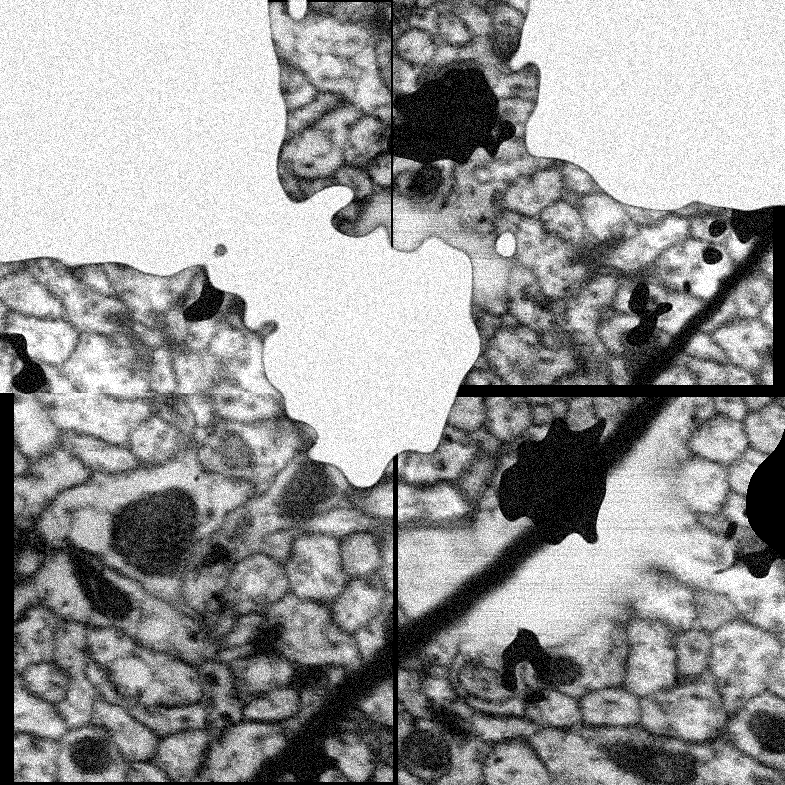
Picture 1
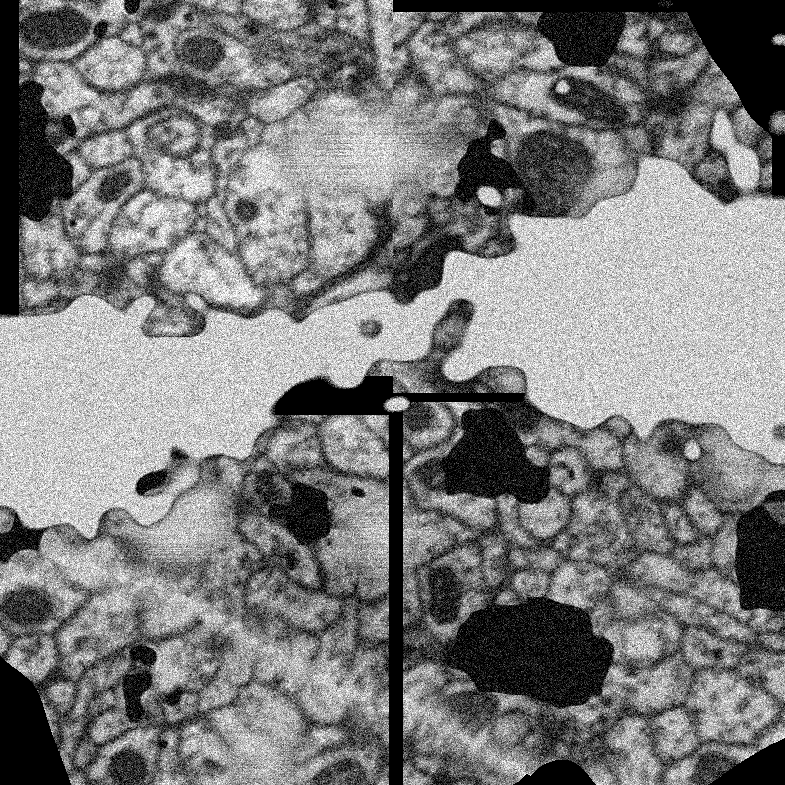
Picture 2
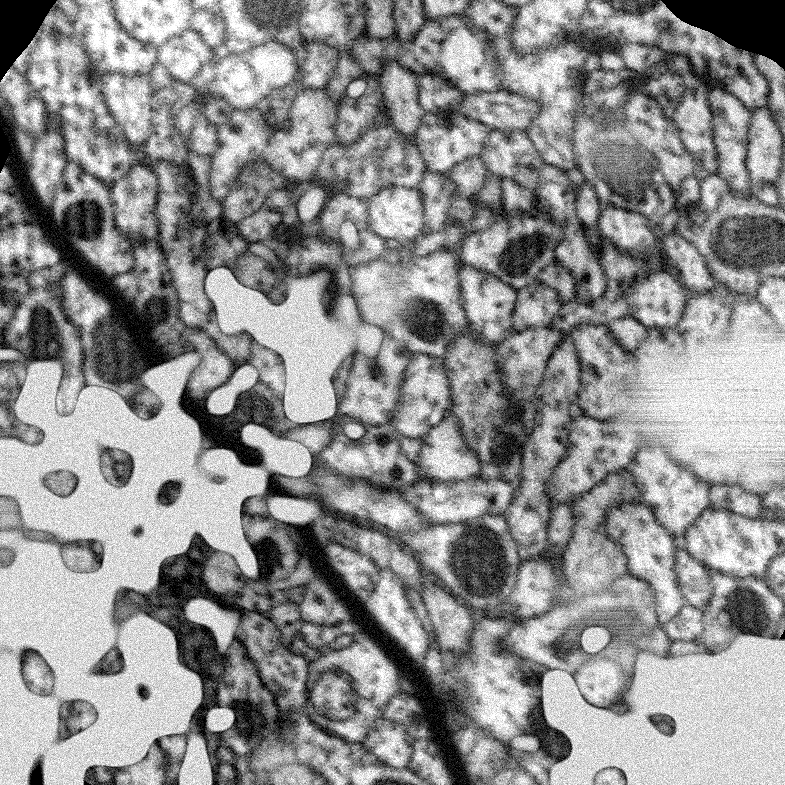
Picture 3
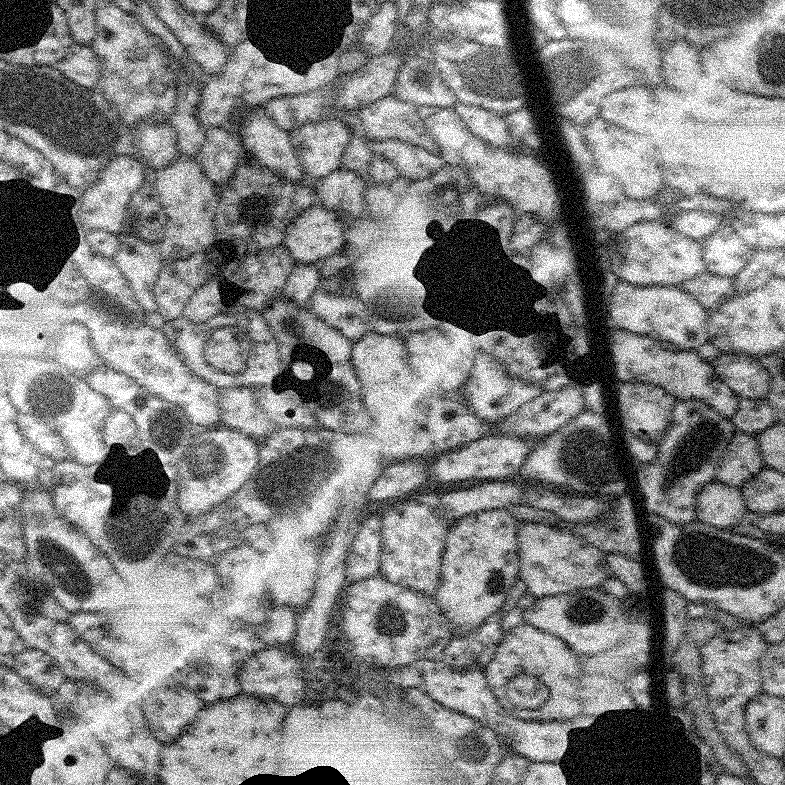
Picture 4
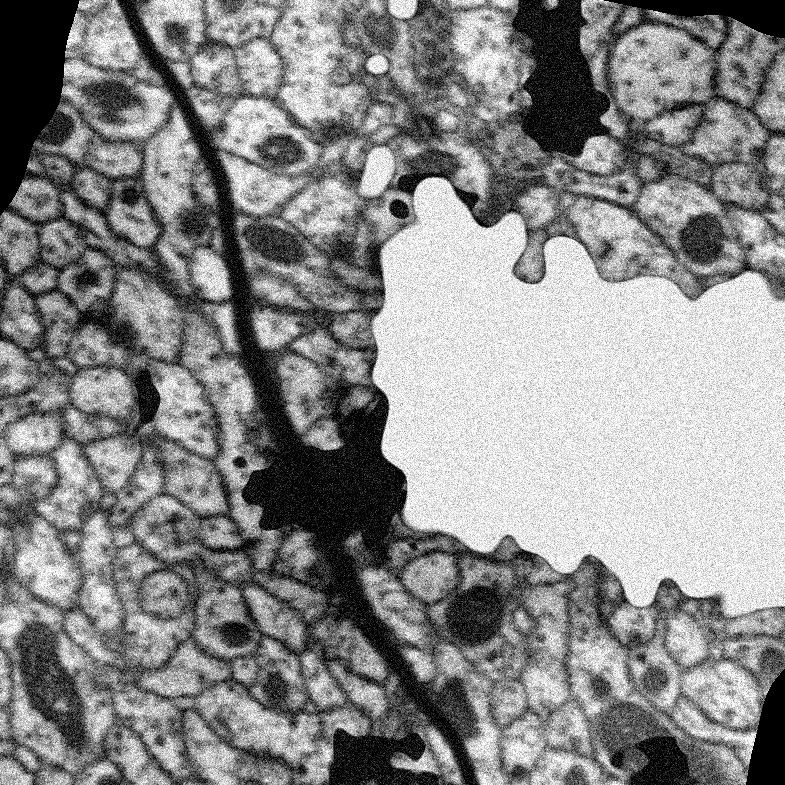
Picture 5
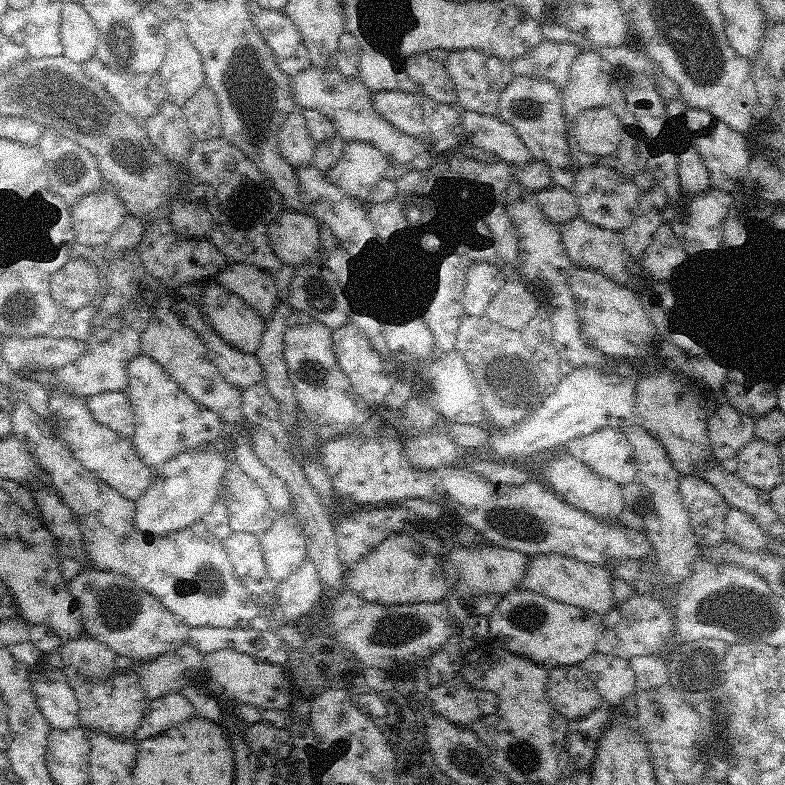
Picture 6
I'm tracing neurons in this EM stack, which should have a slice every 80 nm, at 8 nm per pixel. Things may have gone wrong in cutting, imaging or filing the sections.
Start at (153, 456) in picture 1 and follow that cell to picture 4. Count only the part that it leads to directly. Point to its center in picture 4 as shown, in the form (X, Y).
(120, 430)

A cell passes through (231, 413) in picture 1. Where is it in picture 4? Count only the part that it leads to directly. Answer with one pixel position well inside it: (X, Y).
(240, 411)

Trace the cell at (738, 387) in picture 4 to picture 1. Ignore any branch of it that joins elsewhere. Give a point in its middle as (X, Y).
(700, 345)

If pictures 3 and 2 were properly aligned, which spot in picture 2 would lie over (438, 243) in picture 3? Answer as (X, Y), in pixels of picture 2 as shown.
(495, 526)

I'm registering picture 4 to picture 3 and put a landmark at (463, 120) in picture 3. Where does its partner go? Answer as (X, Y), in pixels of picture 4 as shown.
(324, 121)

